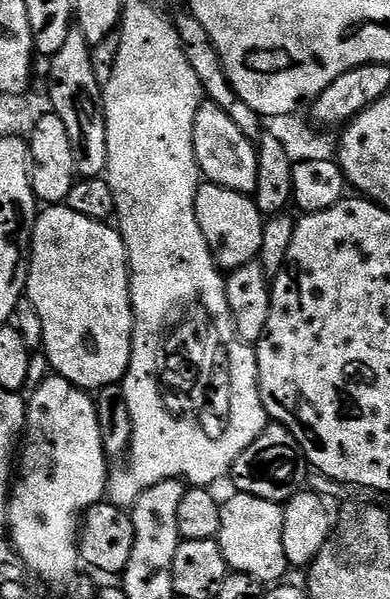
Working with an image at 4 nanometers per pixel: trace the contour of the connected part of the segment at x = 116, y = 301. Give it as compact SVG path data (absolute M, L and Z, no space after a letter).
M49 205L37 216L29 257L27 297L43 321L43 352L52 370L83 391L96 393L120 384L129 372L133 348L133 306L129 296L129 254L120 230L91 221L64 205Z

